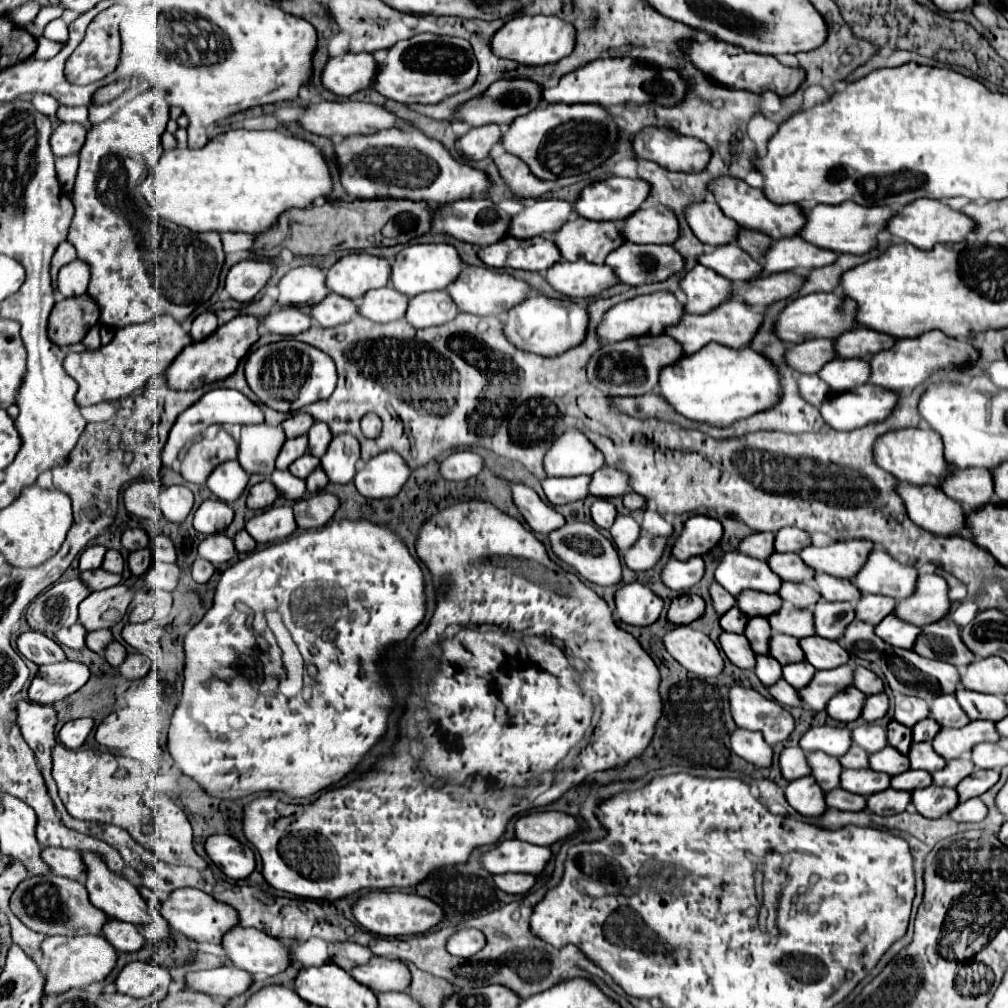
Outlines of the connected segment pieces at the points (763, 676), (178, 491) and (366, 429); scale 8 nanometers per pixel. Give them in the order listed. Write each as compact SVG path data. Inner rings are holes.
M757 655L755 657L755 675L761 679L761 683L767 687L781 679L781 665L771 655Z
M185 485L165 487L161 491L159 507L161 507L167 521L181 523L189 515L189 511L193 507L193 493Z
M367 413L367 415L361 419L361 431L363 431L365 437L375 439L375 437L381 433L381 419L379 419L375 413Z

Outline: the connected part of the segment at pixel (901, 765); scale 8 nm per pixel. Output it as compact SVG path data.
M885 747L877 753L869 755L869 767L873 771L883 771L887 775L897 775L909 769L909 759L901 755L899 751L893 751L893 747Z

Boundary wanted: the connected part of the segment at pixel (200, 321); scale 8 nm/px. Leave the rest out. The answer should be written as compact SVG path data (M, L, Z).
M209 311L207 313L201 313L193 321L193 325L191 325L191 337L193 337L193 341L207 339L217 327L219 327L219 323L217 323L217 317L213 313L209 313Z

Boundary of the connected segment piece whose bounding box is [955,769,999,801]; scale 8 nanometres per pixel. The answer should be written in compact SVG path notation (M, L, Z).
M975 769L973 775L969 775L969 779L963 779L955 789L959 793L961 801L967 801L971 797L979 797L983 795L989 787L993 787L999 781L999 771L983 771L983 769Z

